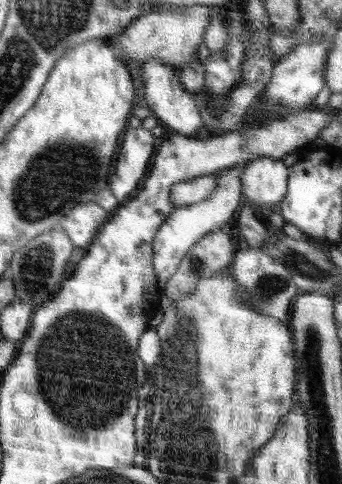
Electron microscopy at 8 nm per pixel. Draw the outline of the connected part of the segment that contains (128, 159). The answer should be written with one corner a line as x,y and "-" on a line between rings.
143,126
127,128
108,184
120,205
127,202
141,187
151,167
158,142
150,129

